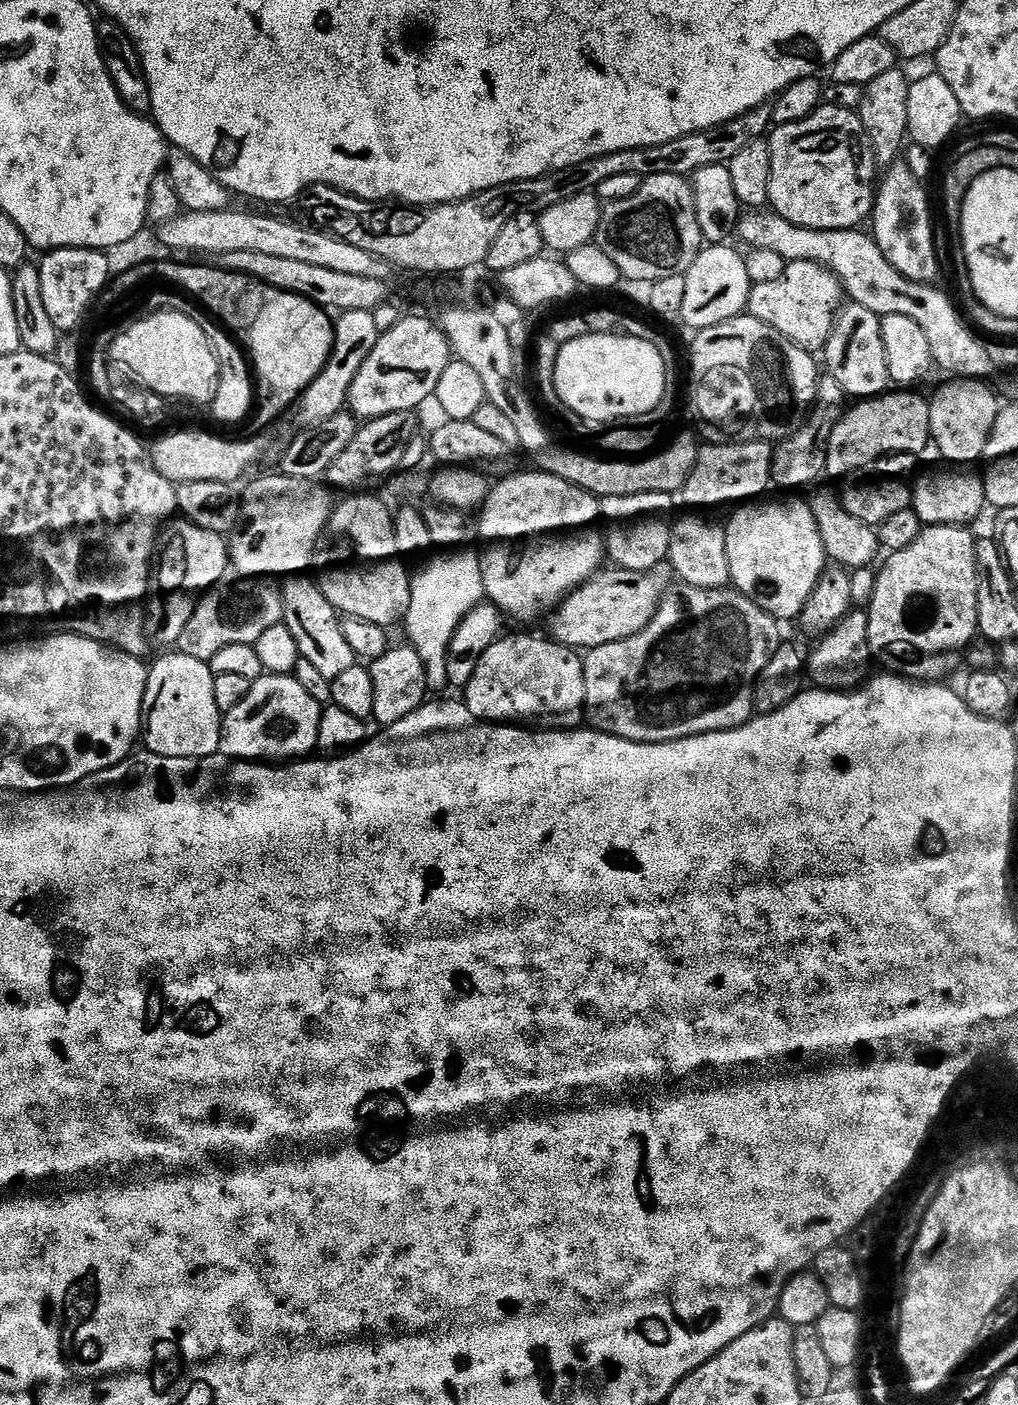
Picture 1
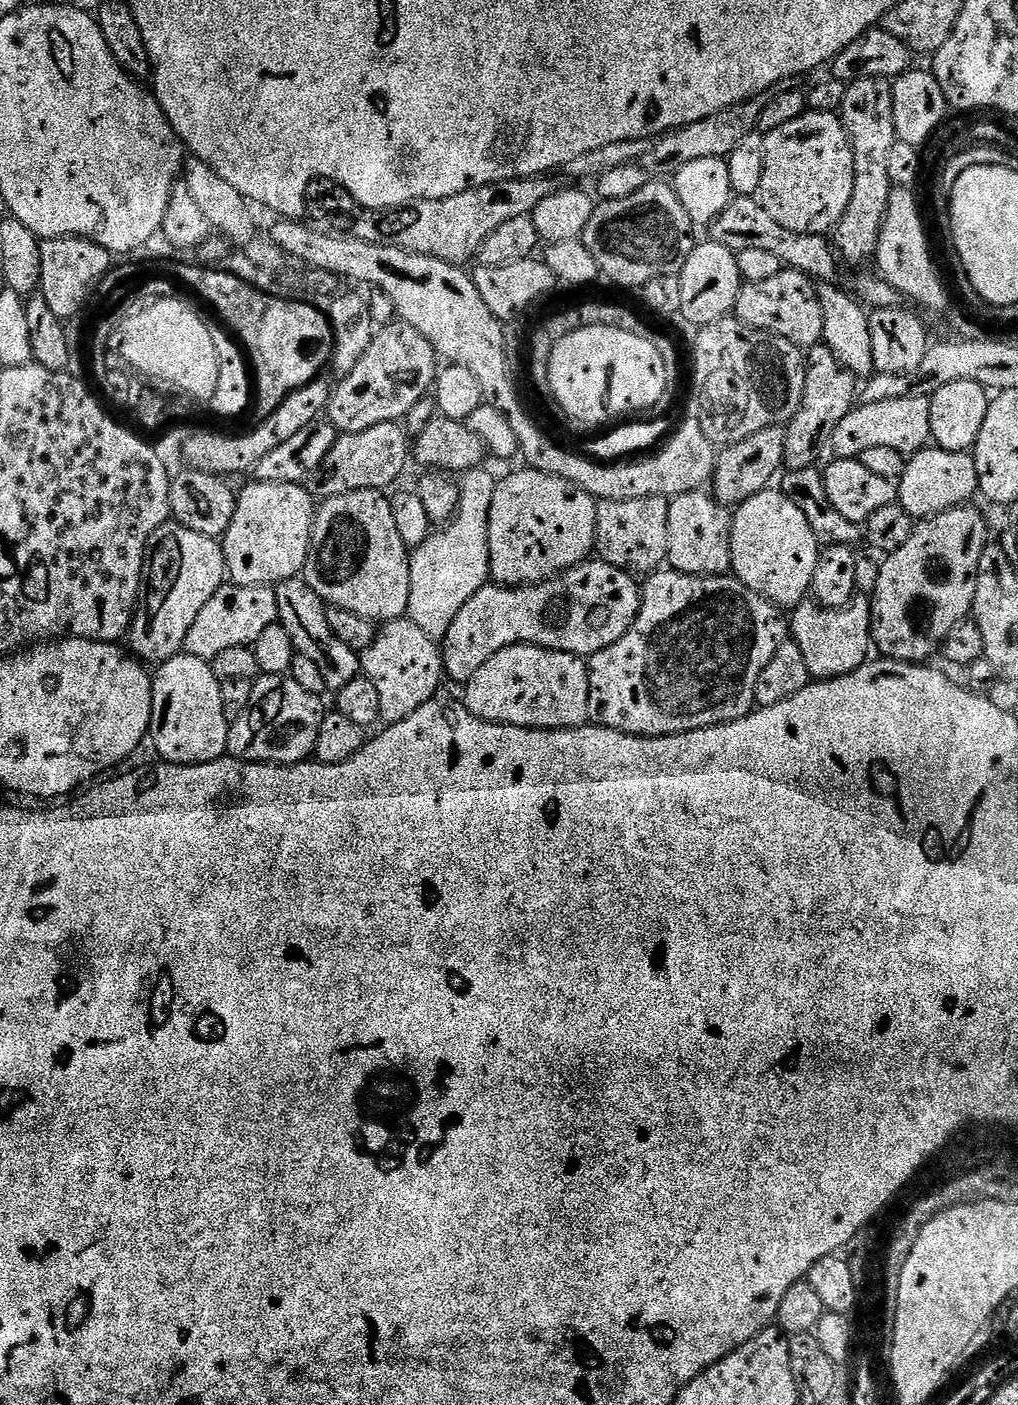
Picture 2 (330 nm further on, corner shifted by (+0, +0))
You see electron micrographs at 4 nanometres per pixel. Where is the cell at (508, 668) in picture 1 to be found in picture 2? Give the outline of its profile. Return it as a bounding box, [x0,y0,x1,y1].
[462,644,589,730]

